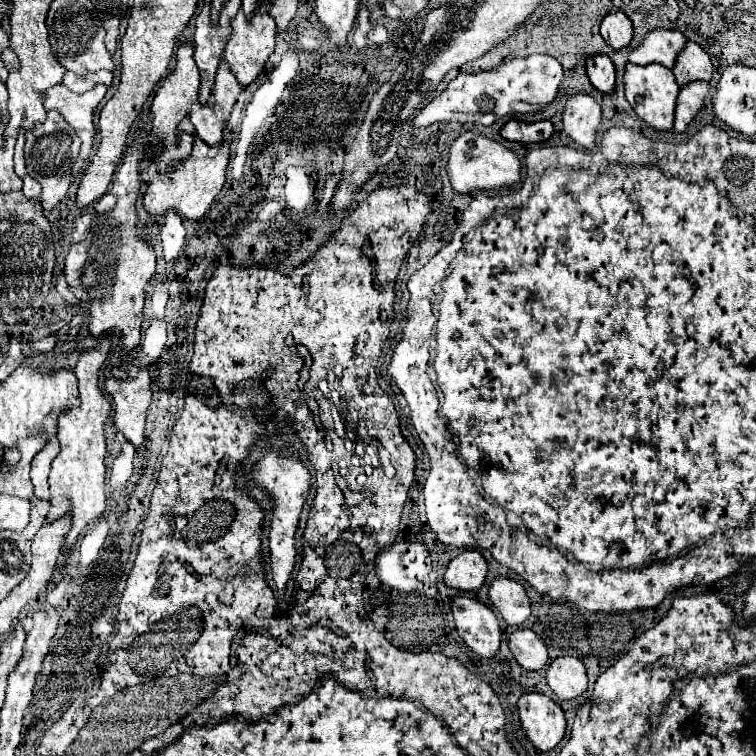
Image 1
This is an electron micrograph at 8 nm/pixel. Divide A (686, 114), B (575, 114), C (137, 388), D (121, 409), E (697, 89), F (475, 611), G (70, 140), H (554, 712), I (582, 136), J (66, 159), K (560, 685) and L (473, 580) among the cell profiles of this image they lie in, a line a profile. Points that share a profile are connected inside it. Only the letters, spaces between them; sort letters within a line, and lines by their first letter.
A E
B I
C D
F
G J
H
K
L

